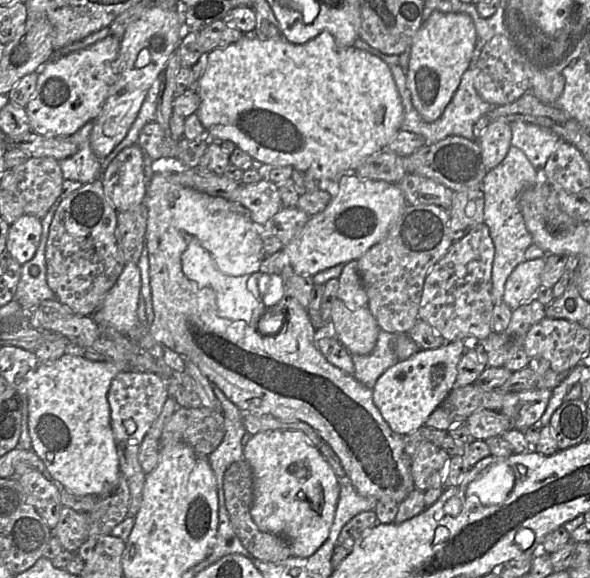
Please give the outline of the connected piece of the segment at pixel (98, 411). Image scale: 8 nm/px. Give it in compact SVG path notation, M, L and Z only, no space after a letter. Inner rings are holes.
M65 353L55 361L39 363L28 374L28 429L32 450L58 487L75 495L105 496L117 486L120 467L107 396L115 376L132 369L127 359L124 363L95 362Z

